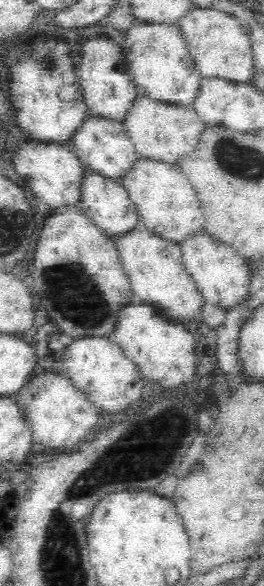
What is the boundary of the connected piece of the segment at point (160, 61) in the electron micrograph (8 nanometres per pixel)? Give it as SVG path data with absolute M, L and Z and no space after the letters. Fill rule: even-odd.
M136 23L125 36L121 45L127 73L138 88L138 94L168 106L192 106L200 90L202 75L195 67L178 24Z

